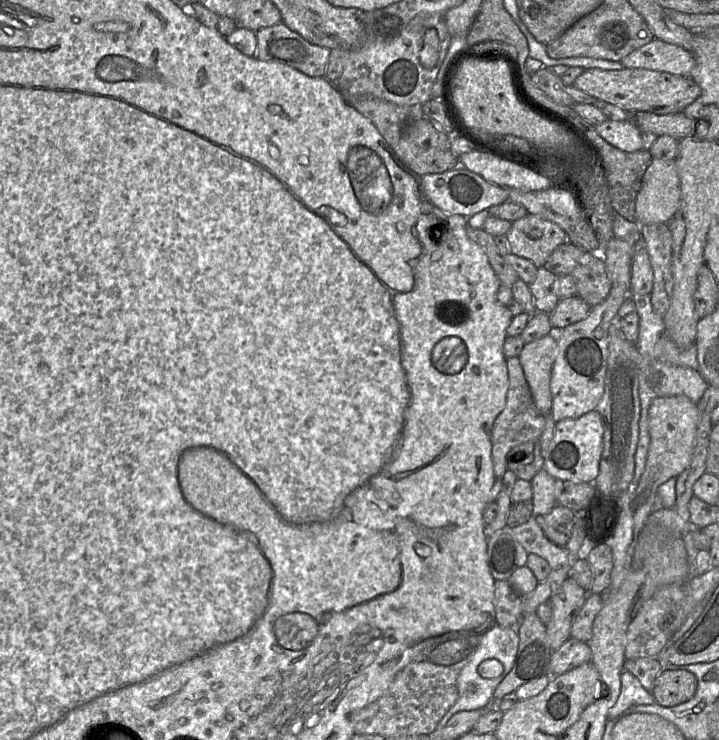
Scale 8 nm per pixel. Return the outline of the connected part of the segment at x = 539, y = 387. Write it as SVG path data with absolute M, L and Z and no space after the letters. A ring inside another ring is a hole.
M548 334L526 343L518 357L535 405L544 416L552 408L550 381L557 345L555 335Z

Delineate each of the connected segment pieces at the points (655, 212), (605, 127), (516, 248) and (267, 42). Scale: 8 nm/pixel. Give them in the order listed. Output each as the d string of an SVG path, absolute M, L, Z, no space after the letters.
M653 158L636 197L636 222L640 225L668 223L679 202L680 180L675 160Z
M606 120L595 126L596 132L609 144L624 152L643 150L641 132L629 121Z
M528 213L511 223L506 236L510 245L510 253L530 260L537 268L543 267L553 250L566 241L565 231L557 224Z
M283 22L261 28L256 32L257 49L253 57L290 66L310 77L323 77L331 49L309 43Z

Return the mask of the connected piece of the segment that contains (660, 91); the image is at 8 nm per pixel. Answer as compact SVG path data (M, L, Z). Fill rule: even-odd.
M643 68L621 70L585 69L575 80L574 87L597 100L616 105L626 111L645 111L657 115L682 112L701 94L700 87L690 77Z

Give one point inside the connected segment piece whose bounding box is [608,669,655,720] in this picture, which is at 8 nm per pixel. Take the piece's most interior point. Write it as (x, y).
(632, 693)

